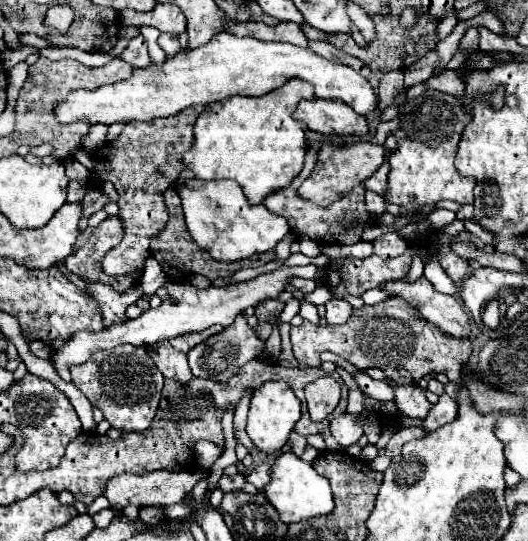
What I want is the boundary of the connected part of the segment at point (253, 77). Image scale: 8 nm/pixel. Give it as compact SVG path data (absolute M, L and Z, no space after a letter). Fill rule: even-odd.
M220 32L216 34L210 42L208 48L200 46L200 48L180 48L180 52L176 52L174 56L166 56L166 62L162 66L150 64L146 68L136 68L132 72L130 78L114 82L114 84L106 84L100 86L98 90L74 90L68 94L68 98L60 104L54 106L54 116L58 118L58 122L62 124L70 124L70 122L78 122L84 120L88 124L114 124L114 122L148 122L152 118L168 118L174 116L178 112L182 112L188 106L194 104L212 104L218 100L224 100L228 96L264 96L270 90L280 88L286 78L302 78L306 82L310 82L314 86L316 98L340 98L344 100L348 106L352 106L358 114L366 116L376 108L376 94L374 88L370 86L370 82L360 76L356 70L352 70L350 66L338 64L338 62L330 62L318 54L314 54L310 48L300 48L300 46L290 46L284 42L262 42L256 38L238 38L230 32Z

